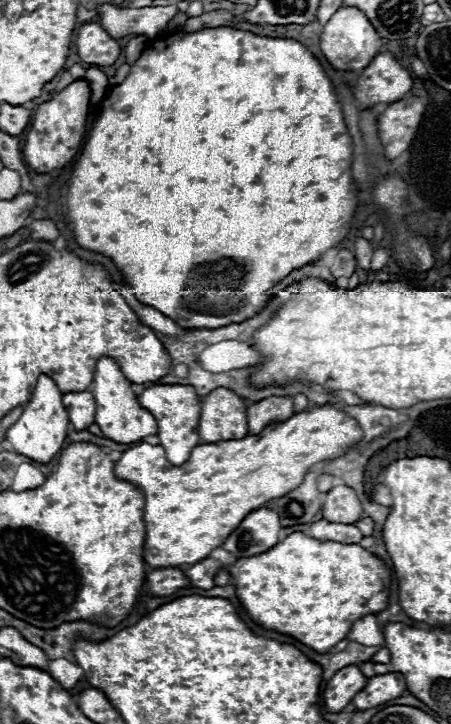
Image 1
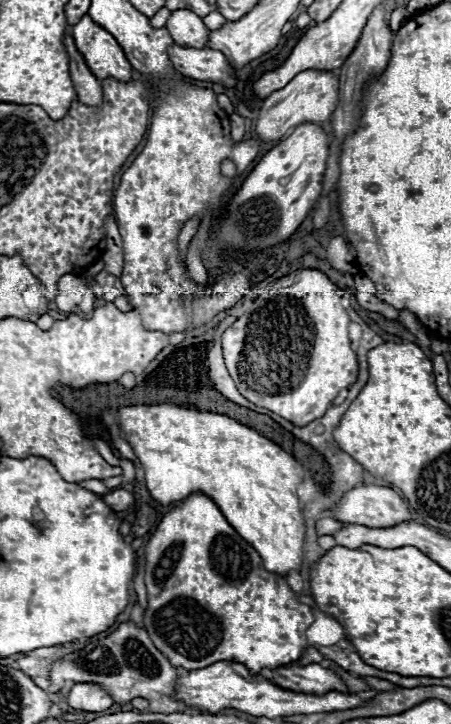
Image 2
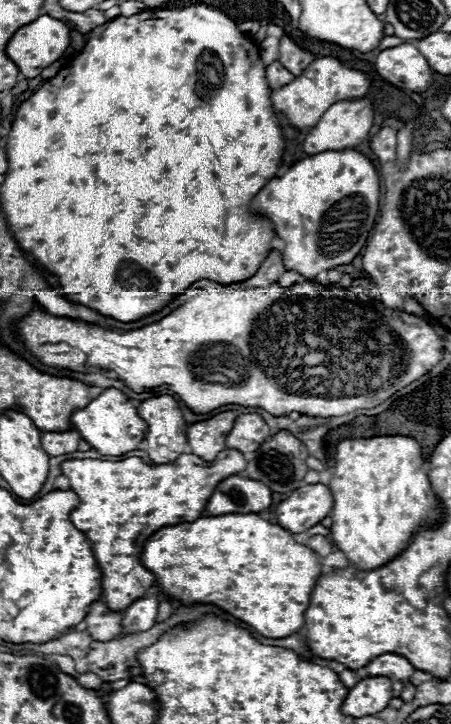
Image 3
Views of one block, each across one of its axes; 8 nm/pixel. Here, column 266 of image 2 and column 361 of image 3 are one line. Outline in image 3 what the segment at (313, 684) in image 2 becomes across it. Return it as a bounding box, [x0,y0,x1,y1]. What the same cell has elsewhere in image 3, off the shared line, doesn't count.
[360,654,414,684]

